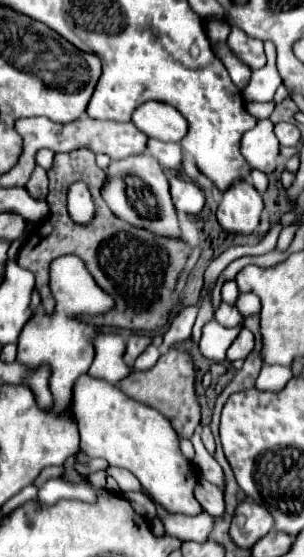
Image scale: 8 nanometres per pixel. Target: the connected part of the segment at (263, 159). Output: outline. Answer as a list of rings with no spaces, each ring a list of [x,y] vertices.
[[[259,120],[257,126],[243,134],[241,140],[241,154],[249,162],[251,168],[263,170],[271,174],[277,166],[279,156],[279,140],[273,136],[273,122],[271,120]]]

